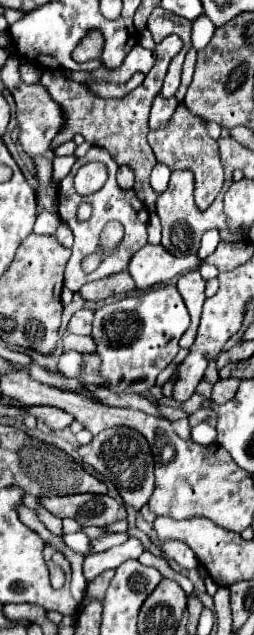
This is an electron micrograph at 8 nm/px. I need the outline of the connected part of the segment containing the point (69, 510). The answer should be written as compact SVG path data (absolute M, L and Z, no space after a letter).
M69 494L39 498L39 502L59 518L75 518L81 526L109 526L127 516L125 506L107 494Z

